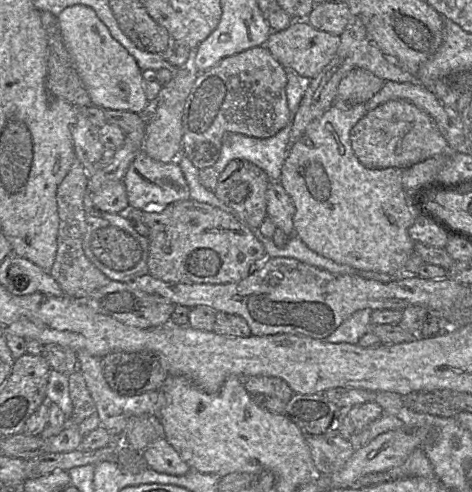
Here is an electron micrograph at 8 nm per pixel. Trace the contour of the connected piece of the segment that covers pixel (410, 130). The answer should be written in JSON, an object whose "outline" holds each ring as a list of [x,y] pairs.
{"outline":[[[404,99],[389,100],[368,111],[351,129],[350,140],[356,157],[370,169],[394,167],[404,170],[435,155],[451,153],[447,140],[433,119],[425,111]]]}

